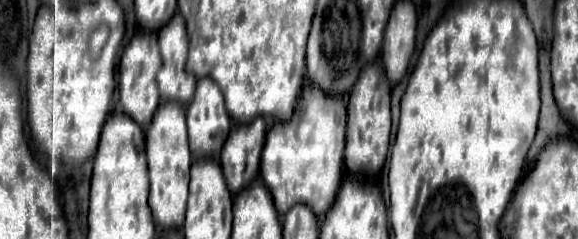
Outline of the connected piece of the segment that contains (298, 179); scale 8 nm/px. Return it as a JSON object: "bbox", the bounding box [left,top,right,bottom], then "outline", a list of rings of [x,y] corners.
{"bbox":[261,85,347,217],"outline":[[[305,85],[299,97],[299,103],[295,107],[295,115],[287,123],[273,123],[273,127],[269,127],[265,147],[261,153],[261,157],[265,157],[265,171],[263,171],[263,159],[261,159],[261,179],[273,195],[279,215],[285,215],[297,203],[309,205],[317,217],[325,215],[343,181],[345,123],[347,123],[345,99],[323,99],[323,95],[315,91],[315,87]]]}

